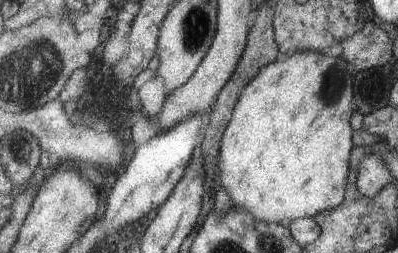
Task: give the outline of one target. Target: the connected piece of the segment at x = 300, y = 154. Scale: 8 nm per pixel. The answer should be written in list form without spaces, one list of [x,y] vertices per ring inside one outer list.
[[[316,52],[291,53],[285,60],[278,60],[260,70],[260,74],[246,86],[242,92],[240,101],[234,110],[232,121],[224,134],[221,154],[219,155],[219,172],[221,184],[231,198],[233,208],[244,208],[244,212],[250,212],[256,220],[266,224],[289,225],[300,218],[316,218],[326,210],[340,207],[346,200],[349,176],[351,175],[351,155],[355,148],[352,142],[352,124],[350,118],[356,110],[355,89],[353,83],[354,68],[344,60],[343,56],[332,57]]]

